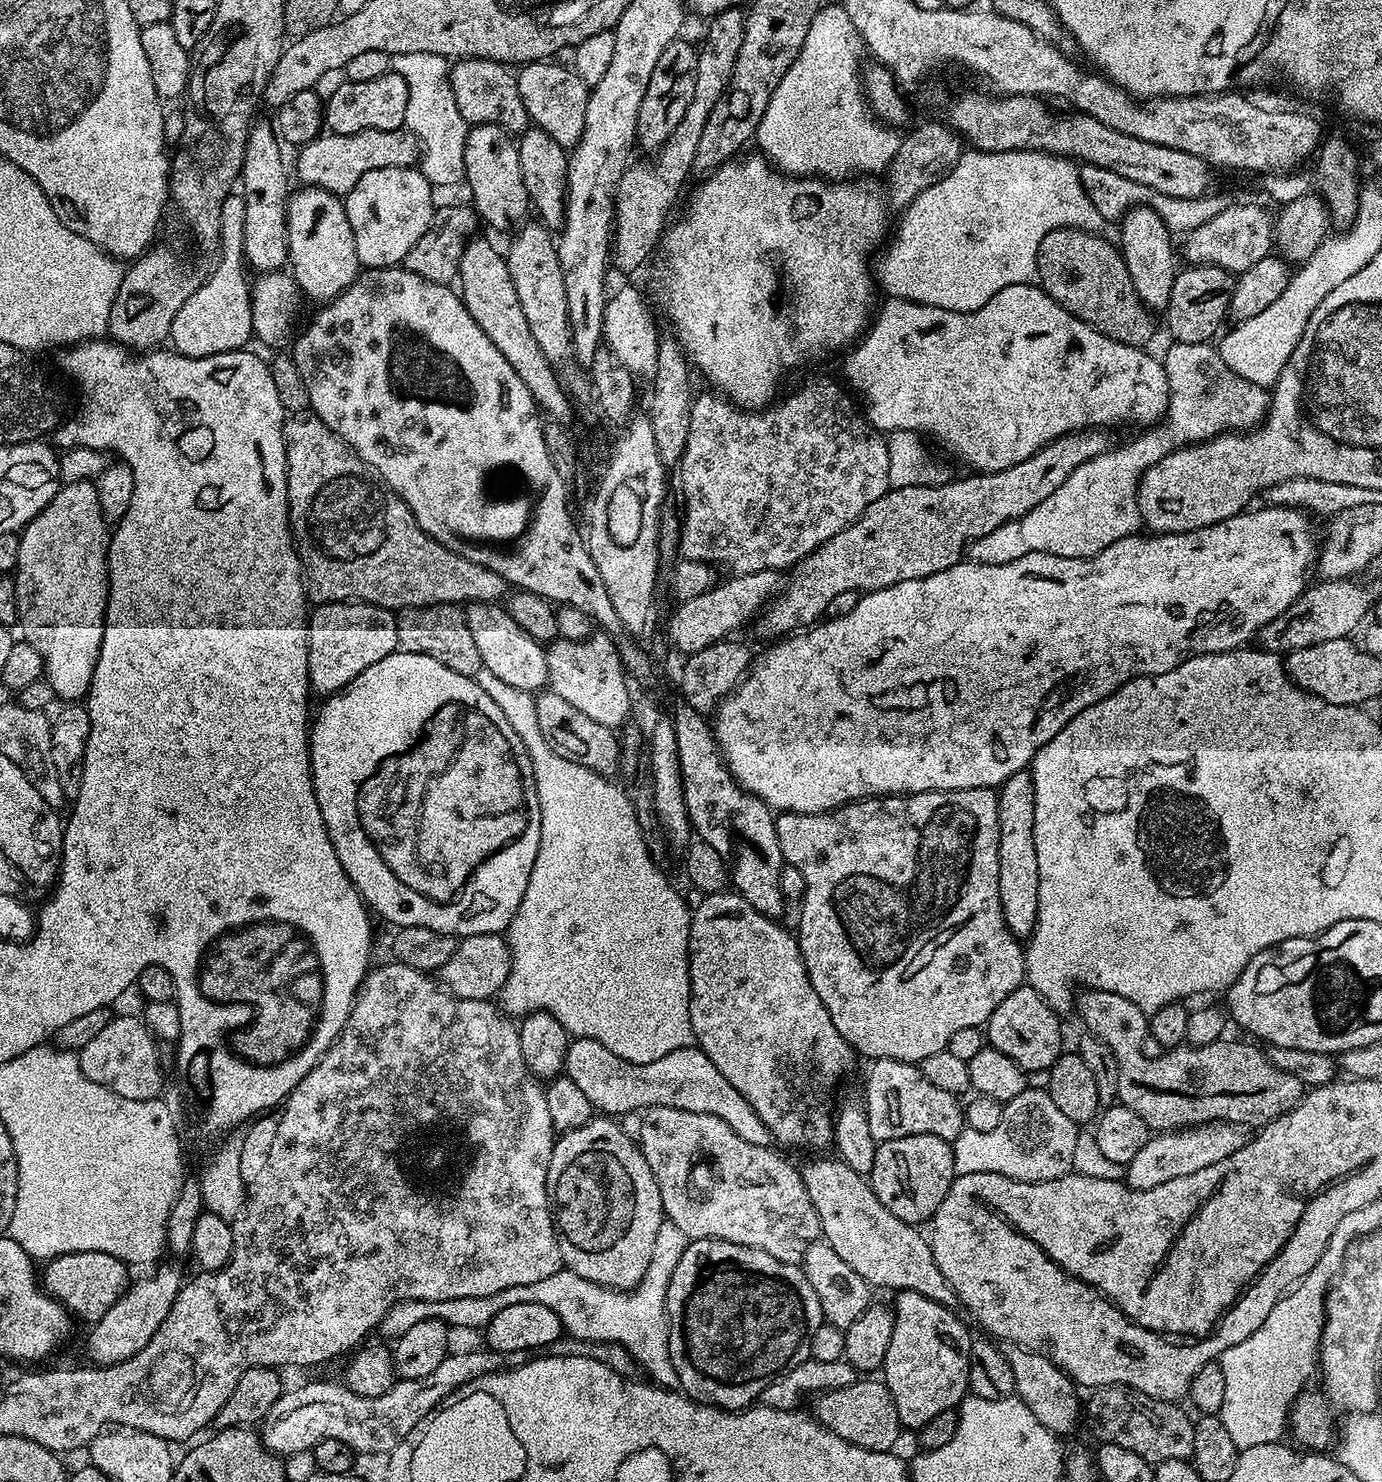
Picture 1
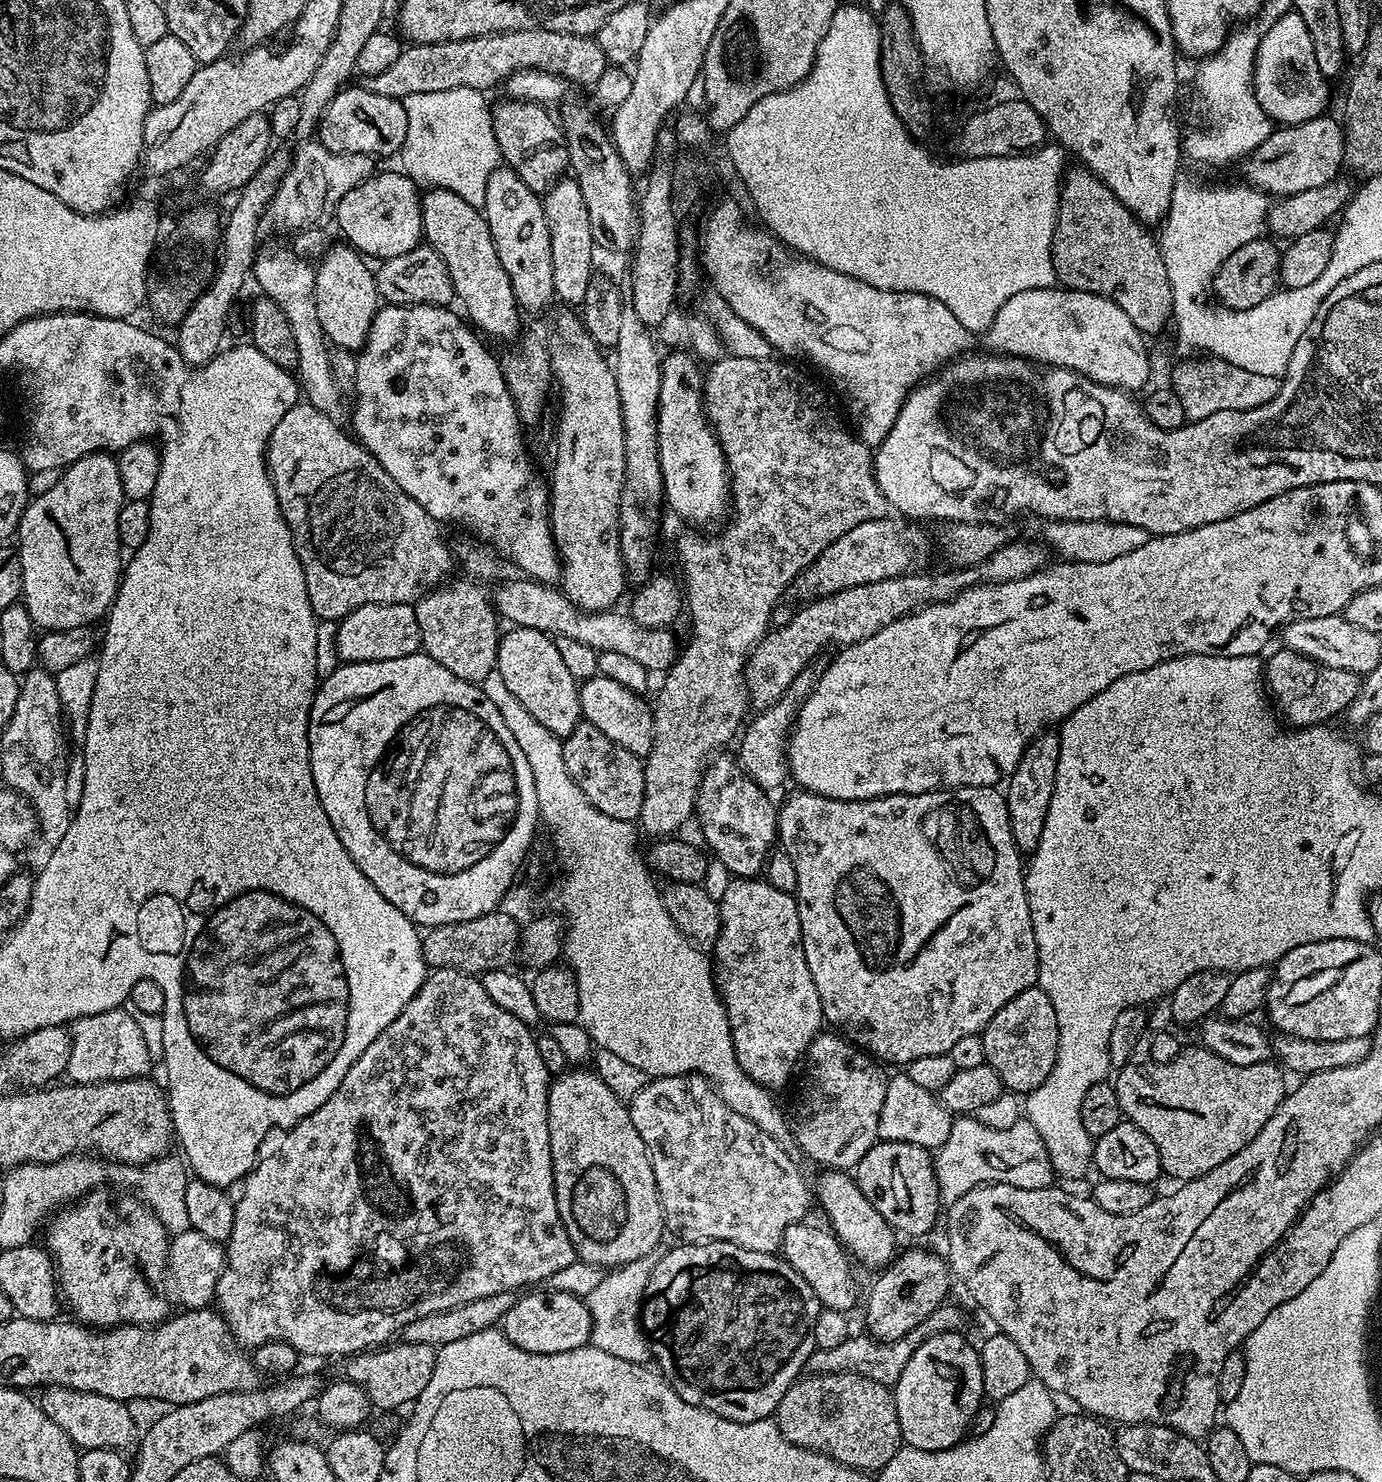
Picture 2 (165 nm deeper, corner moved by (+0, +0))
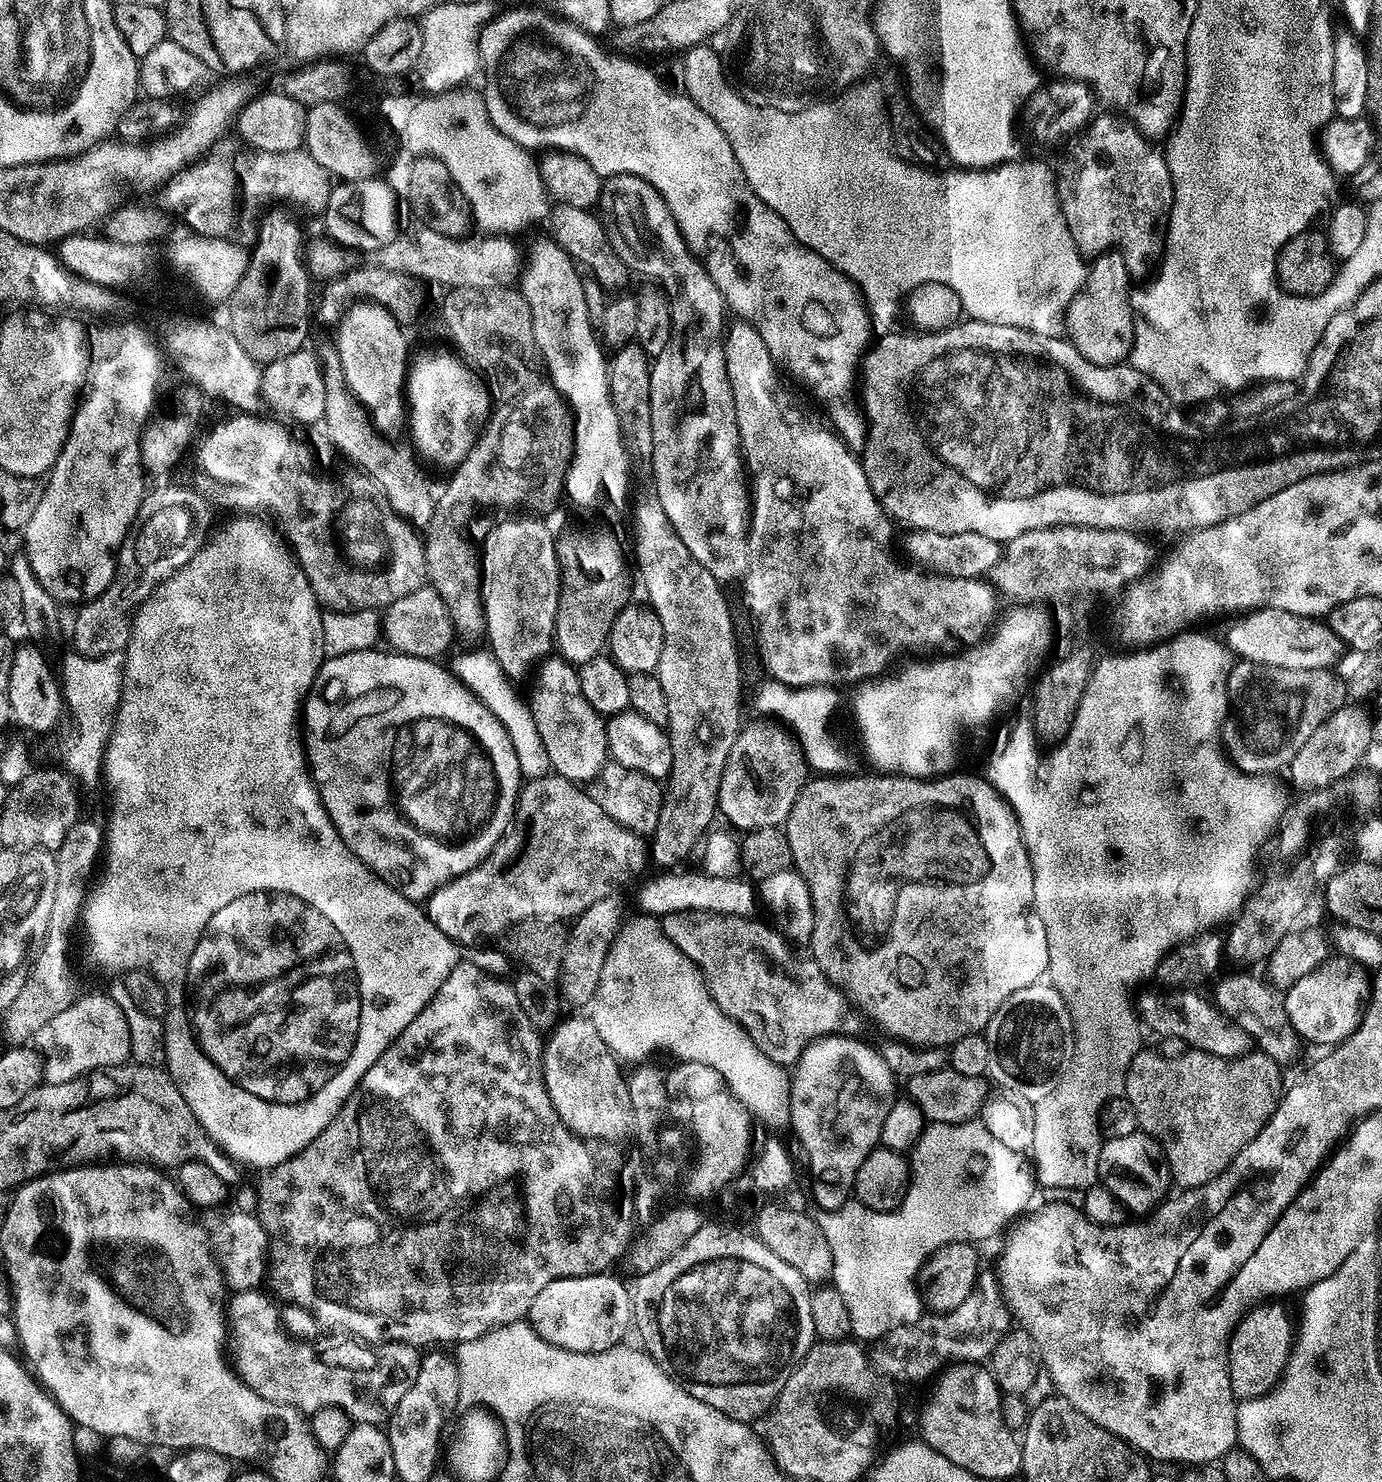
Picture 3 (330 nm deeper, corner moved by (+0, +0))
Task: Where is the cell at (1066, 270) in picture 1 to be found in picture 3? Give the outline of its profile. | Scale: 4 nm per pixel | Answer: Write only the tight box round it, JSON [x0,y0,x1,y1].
[1056,115,1174,277]

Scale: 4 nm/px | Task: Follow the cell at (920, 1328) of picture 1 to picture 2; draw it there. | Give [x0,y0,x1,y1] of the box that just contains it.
[894,1330,985,1452]

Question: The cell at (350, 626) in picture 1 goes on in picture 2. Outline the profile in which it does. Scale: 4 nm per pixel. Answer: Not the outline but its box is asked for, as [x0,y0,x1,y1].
[336,604,421,664]

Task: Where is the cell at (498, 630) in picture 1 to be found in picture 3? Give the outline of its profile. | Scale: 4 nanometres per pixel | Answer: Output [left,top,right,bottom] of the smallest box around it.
[530,658,610,782]

